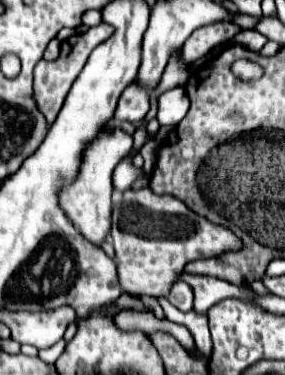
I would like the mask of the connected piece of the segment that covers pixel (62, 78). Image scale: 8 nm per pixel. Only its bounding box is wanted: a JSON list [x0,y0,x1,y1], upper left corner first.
[33,24,115,126]

